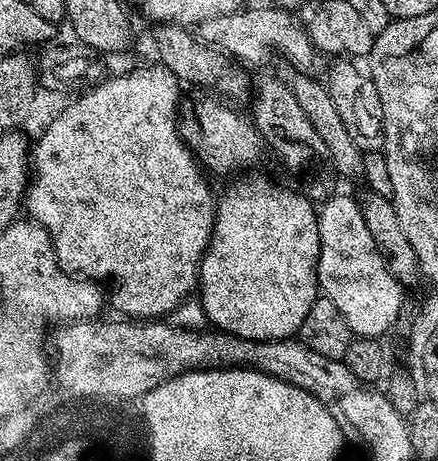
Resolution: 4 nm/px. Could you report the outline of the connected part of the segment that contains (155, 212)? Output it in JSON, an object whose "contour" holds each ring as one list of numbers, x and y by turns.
{"contour":[[161,64,142,66,139,70,130,70,127,74,118,74,98,87,87,89,71,106,66,106,46,126,46,131,38,138,38,143,32,146,32,177,29,179,24,195,24,210,33,221,38,222,48,232,54,245,58,262,67,274,81,276,86,280,107,278,110,281,108,302,119,310,119,315,130,320,158,320,163,316,173,315,175,308,185,299,195,293,198,285,198,266,210,243,214,231,214,212,216,209,216,194,210,191,206,183,207,175,194,156,194,151,186,145,178,132,178,89,180,83,171,70]]}

